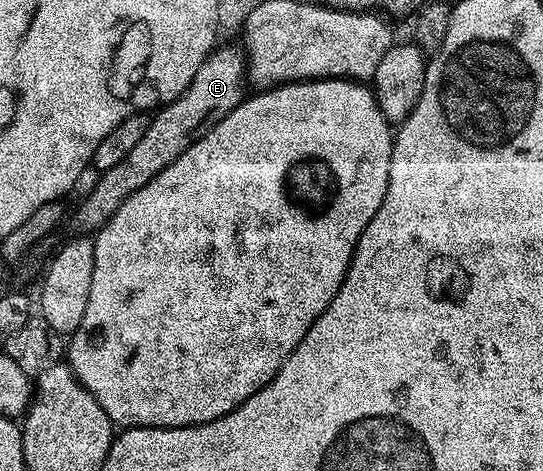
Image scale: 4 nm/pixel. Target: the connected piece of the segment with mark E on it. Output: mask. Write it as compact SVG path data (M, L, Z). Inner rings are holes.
M238 44L223 45L211 50L211 54L201 63L197 75L193 75L193 83L185 87L185 91L176 101L170 101L168 105L162 106L152 116L149 123L149 131L117 167L102 170L99 182L87 193L87 198L79 205L75 213L75 225L80 234L91 235L102 229L105 222L115 214L117 207L133 195L133 191L141 191L149 179L161 175L169 163L173 163L197 139L201 139L216 125L229 111L236 109L245 99L243 93L243 81L245 85L245 74L248 64L245 53Z

